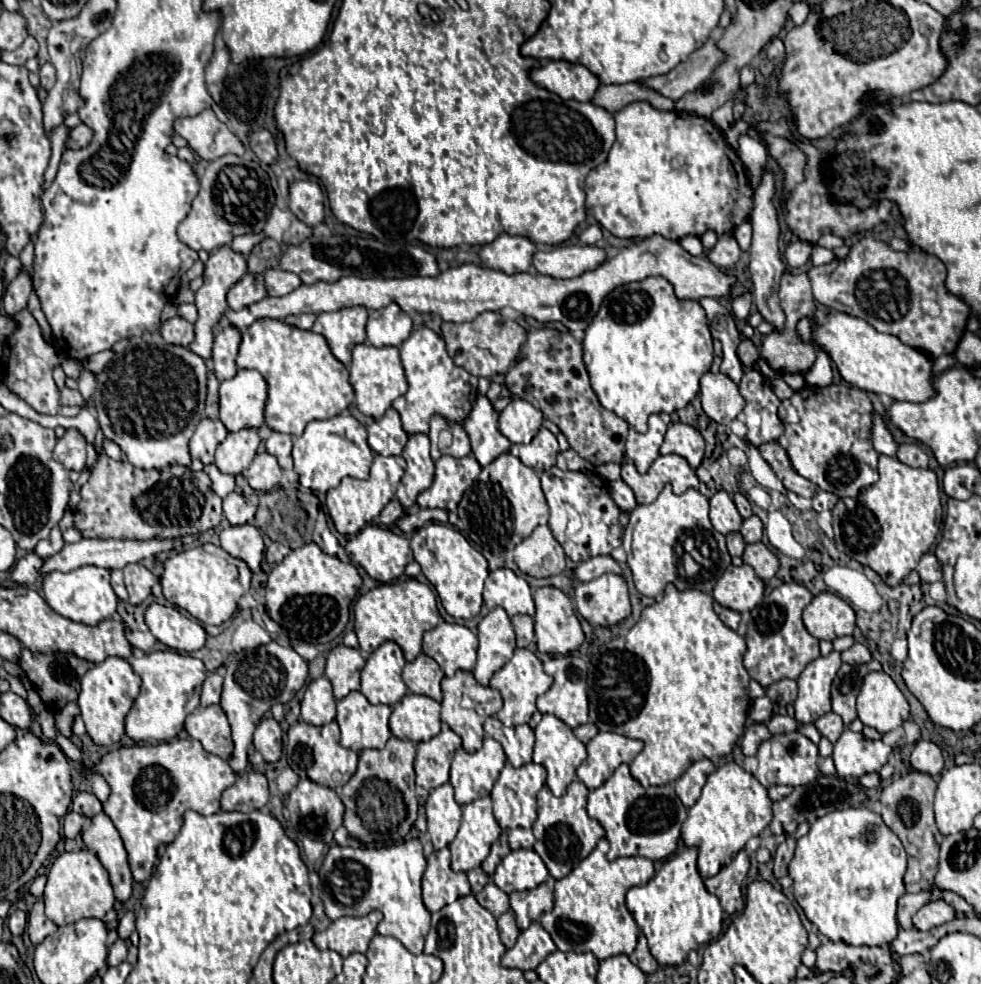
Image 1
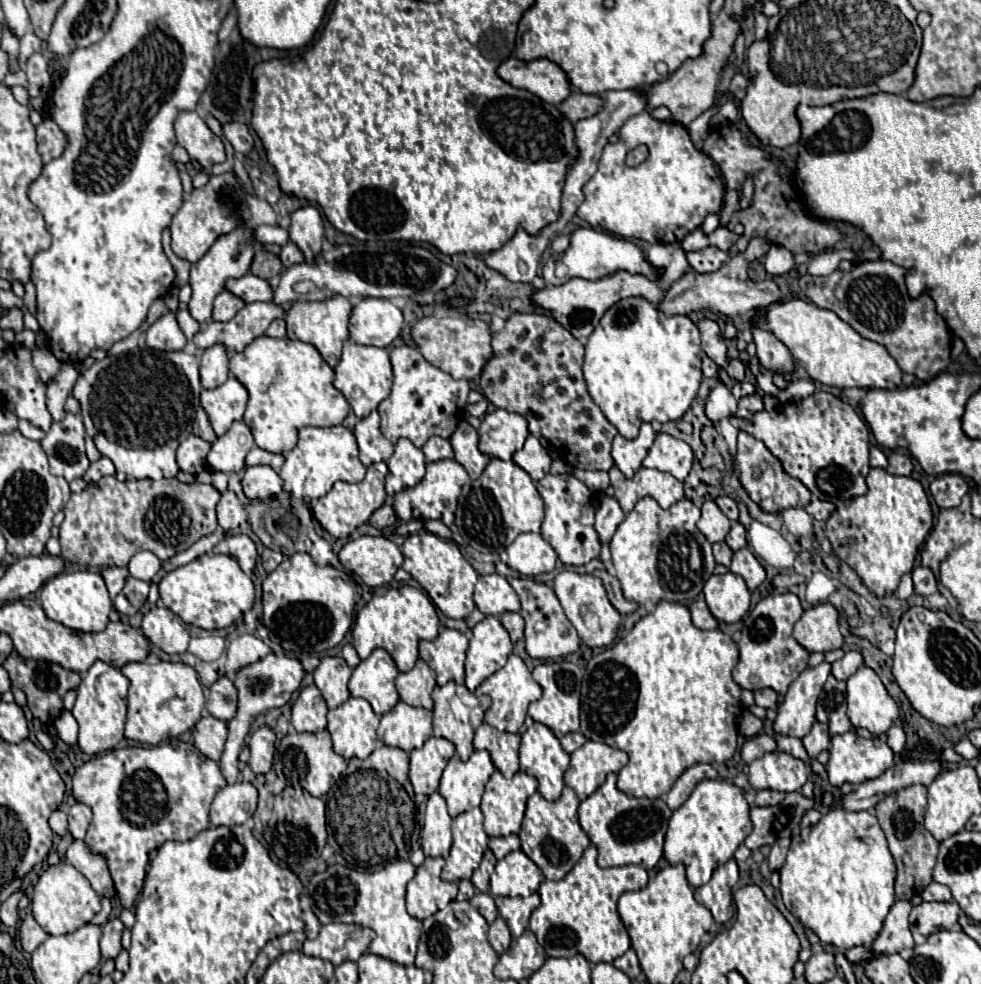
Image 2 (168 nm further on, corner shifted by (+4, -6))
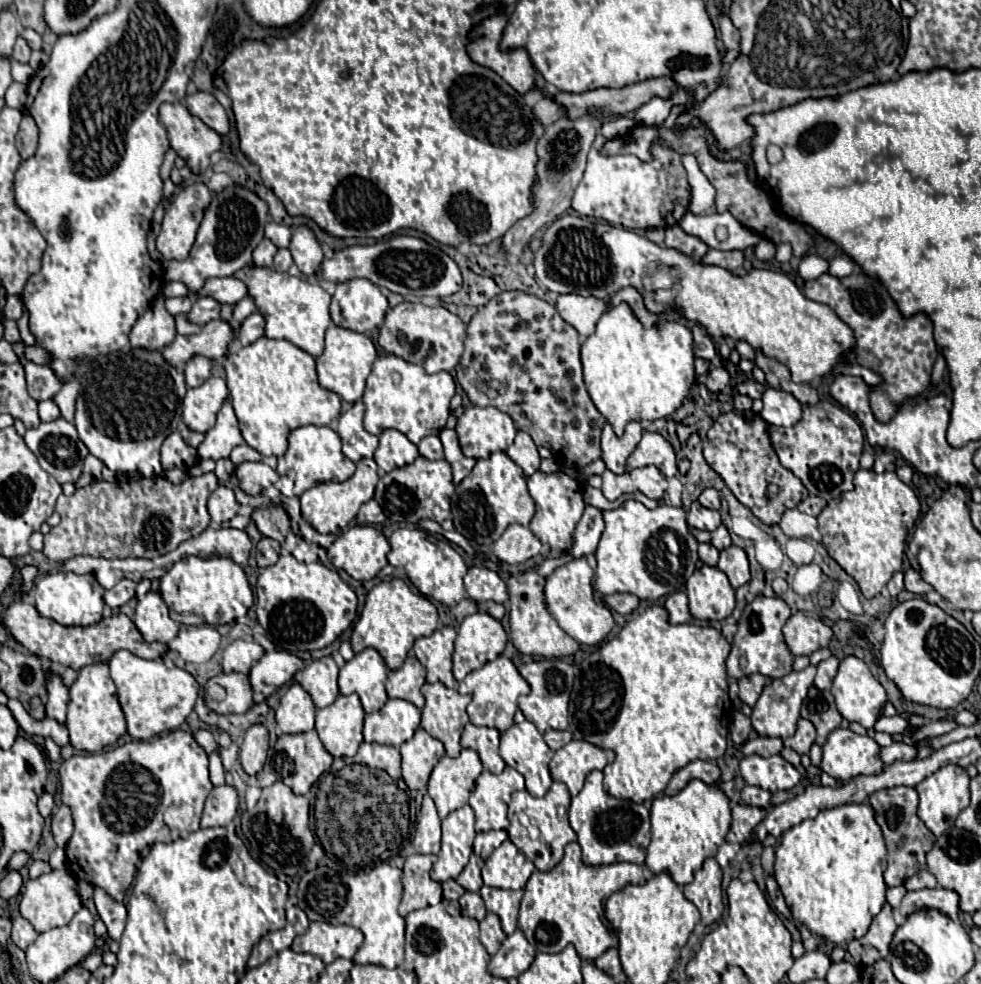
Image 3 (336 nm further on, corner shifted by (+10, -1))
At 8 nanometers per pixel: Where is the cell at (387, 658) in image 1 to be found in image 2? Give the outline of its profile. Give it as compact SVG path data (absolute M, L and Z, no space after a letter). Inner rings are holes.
M375 649L355 667L349 681L349 693L351 697L365 699L377 715L383 715L391 711L399 701L395 687L397 675L399 669L391 655L385 649Z

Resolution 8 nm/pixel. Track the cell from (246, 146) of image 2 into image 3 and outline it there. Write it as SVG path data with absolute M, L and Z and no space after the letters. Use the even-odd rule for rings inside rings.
M193 92L193 94L185 96L185 102L187 102L187 110L193 116L199 116L209 128L213 128L219 134L227 134L229 132L227 114L225 114L223 106L215 100L213 94Z

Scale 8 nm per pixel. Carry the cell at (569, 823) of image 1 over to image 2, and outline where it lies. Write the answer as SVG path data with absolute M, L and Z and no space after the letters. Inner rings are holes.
M565 787L557 801L547 801L545 797L541 797L541 793L531 795L527 801L525 821L519 833L521 849L543 871L545 879L551 881L563 879L563 875L571 871L571 867L583 857L583 851L591 845L587 833L579 827L577 809L579 797L575 795L575 791L571 791L571 787Z

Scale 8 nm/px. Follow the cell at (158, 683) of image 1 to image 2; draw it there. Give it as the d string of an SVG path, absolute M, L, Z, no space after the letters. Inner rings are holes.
M159 661L155 665L127 663L121 669L121 673L131 681L129 695L127 695L129 711L125 723L127 739L147 743L147 745L157 745L165 739L179 737L201 719L205 695L199 683L199 675L193 667L187 667L185 663L171 663L171 661Z

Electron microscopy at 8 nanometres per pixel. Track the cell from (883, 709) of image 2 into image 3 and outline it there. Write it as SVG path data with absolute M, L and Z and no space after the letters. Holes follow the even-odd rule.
M845 656L839 662L839 670L833 680L831 694L835 698L835 704L837 704L837 710L841 712L841 716L847 722L859 722L865 728L873 728L875 720L881 716L883 706L887 702L887 694L885 694L883 686L873 678L867 664L863 660L859 660L857 656Z

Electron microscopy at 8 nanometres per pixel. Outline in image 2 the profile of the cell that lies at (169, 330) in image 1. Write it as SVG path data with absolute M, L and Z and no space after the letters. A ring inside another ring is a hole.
M165 313L147 329L147 345L159 351L179 351L187 343L187 337L177 325L175 313Z

